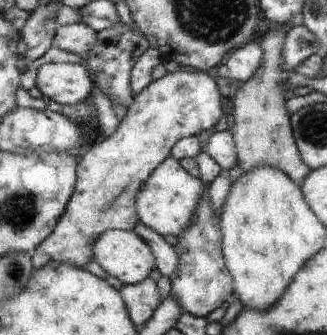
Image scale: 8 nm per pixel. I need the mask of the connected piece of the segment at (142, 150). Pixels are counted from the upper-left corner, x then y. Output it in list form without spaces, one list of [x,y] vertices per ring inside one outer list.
[[[181,67],[178,71],[169,72],[161,78],[150,82],[135,98],[128,103],[127,113],[119,121],[115,132],[109,138],[98,138],[85,146],[78,157],[77,183],[74,194],[65,205],[63,214],[53,226],[47,240],[39,245],[32,256],[34,270],[41,270],[47,262],[65,262],[69,266],[85,266],[93,257],[94,241],[99,234],[111,229],[131,231],[138,222],[135,214],[135,194],[139,186],[147,180],[152,170],[167,160],[170,150],[185,136],[198,136],[202,131],[211,130],[223,117],[215,80],[206,72]]]

